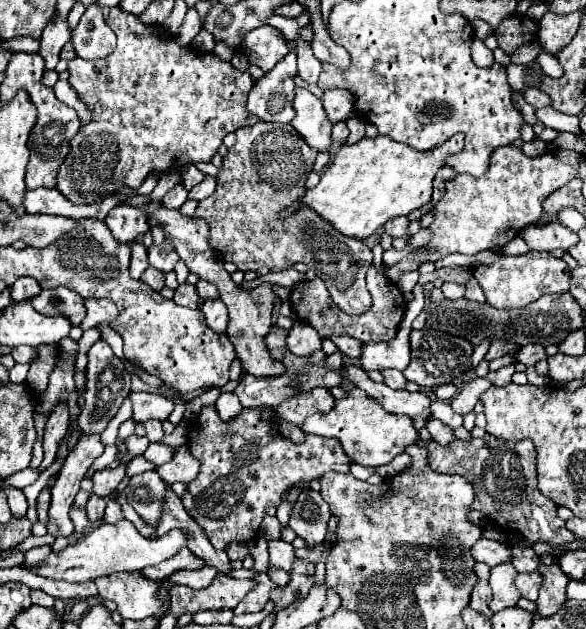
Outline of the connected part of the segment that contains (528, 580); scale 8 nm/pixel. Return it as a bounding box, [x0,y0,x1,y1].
[515,572,541,600]

